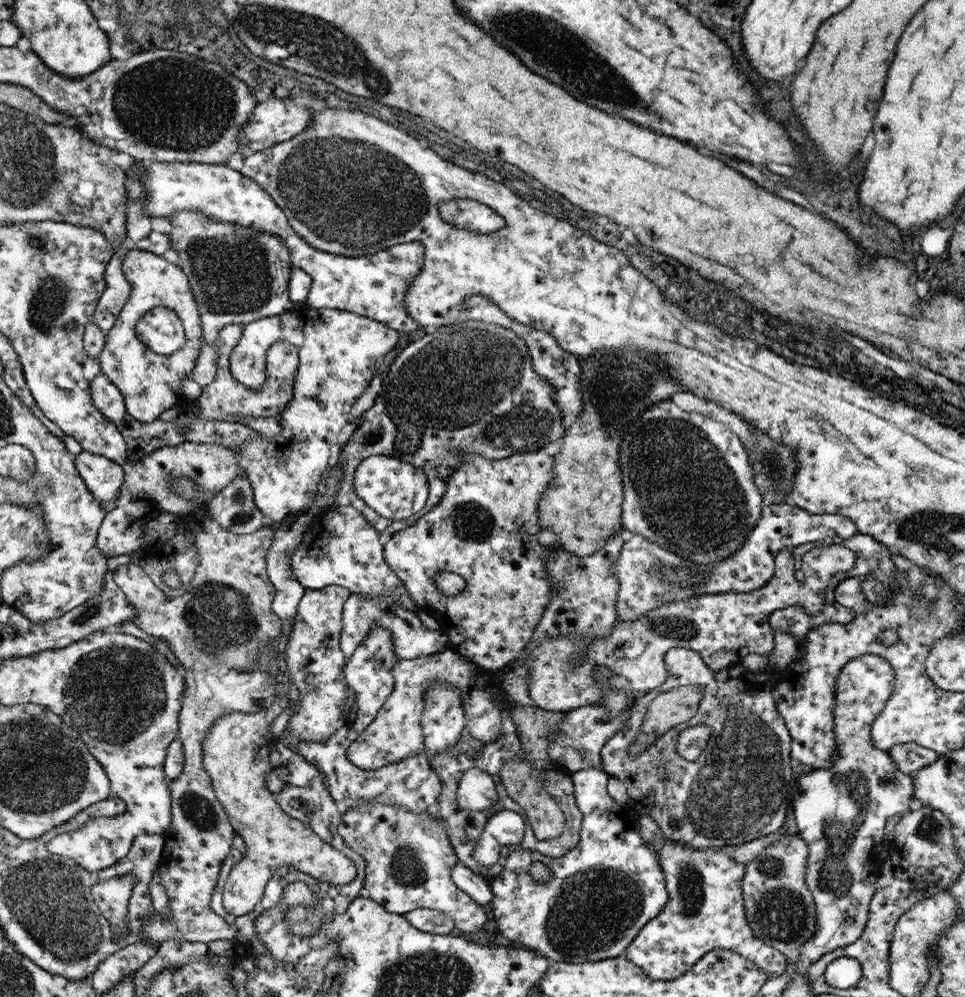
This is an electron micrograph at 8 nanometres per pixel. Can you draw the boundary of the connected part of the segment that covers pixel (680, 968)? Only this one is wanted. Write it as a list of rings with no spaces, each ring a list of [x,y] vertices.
[[[634,816],[638,833],[659,856],[669,900],[662,912],[642,927],[624,955],[652,980],[677,980],[714,948],[738,952],[756,964],[768,978],[787,973],[786,956],[754,936],[746,922],[742,890],[745,865],[722,852],[714,852],[712,847],[692,850],[667,842],[660,826],[650,816]]]

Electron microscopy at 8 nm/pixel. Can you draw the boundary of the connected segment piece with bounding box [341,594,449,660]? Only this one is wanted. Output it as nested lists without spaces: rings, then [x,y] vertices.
[[[350,594],[344,608],[344,624],[342,630],[341,649],[345,656],[352,658],[352,654],[362,643],[374,627],[384,627],[393,635],[394,653],[401,659],[412,659],[434,653],[443,652],[449,643],[449,637],[441,634],[439,629],[432,630],[416,616],[415,611],[396,608],[392,602],[386,602],[386,598],[370,598],[366,600],[364,594]]]

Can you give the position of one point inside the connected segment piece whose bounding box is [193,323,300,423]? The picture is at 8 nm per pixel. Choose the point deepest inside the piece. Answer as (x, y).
(224, 399)

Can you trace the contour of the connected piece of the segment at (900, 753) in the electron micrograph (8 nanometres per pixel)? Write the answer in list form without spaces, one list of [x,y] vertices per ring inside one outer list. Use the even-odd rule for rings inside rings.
[[[900,743],[889,748],[888,755],[896,761],[900,772],[914,773],[932,764],[940,756],[936,751],[916,743]]]

